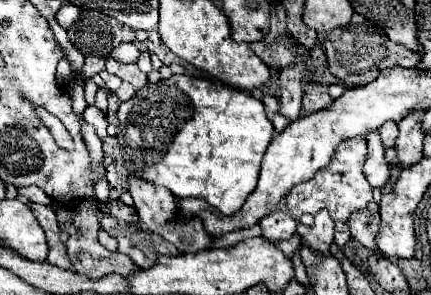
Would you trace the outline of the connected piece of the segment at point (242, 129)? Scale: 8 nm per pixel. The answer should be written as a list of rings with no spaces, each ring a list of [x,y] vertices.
[[[172,75],[158,83],[148,83],[118,107],[118,143],[128,175],[136,175],[154,185],[166,185],[172,195],[206,199],[222,215],[234,215],[258,183],[260,163],[266,147],[274,139],[274,127],[266,117],[262,101],[234,87],[216,85],[210,79]]]

